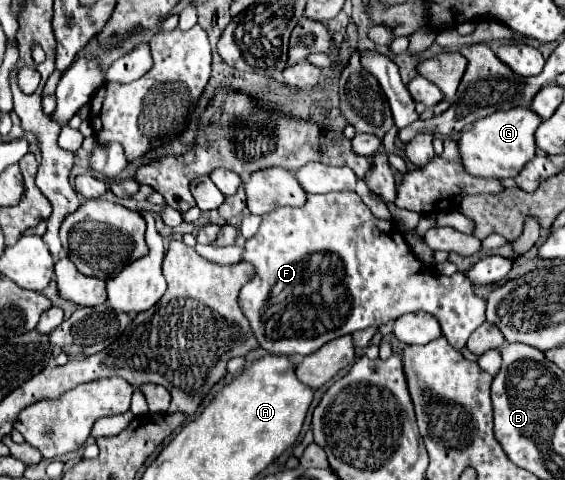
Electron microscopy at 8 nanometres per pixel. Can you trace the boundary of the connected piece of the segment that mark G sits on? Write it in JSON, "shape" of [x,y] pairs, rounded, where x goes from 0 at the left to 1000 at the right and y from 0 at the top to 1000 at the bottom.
{"shape":[[[908,223],[901,231],[880,231],[865,244],[841,252],[827,273],[816,277],[812,315],[819,327],[819,344],[834,365],[848,369],[912,369],[929,340],[947,327],[947,273],[958,260],[954,240],[947,240],[933,223]]]}

